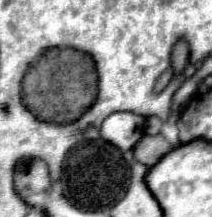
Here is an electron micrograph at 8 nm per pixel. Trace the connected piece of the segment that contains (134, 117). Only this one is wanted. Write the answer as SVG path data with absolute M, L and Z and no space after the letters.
M114 112L104 120L99 133L106 142L126 152L134 148L134 144L142 138L142 128L146 128L144 116L132 112Z

